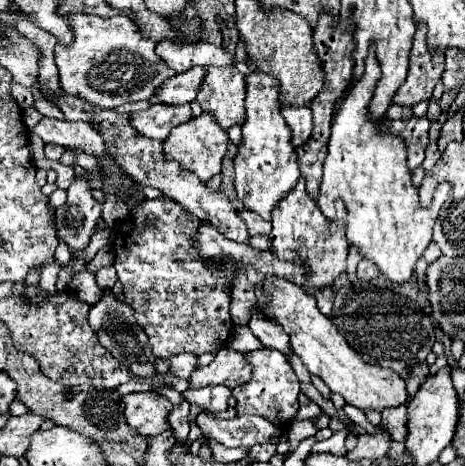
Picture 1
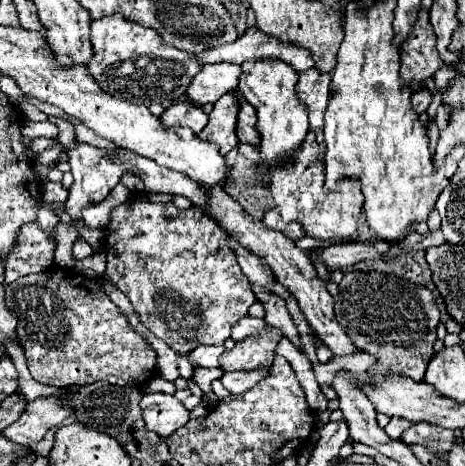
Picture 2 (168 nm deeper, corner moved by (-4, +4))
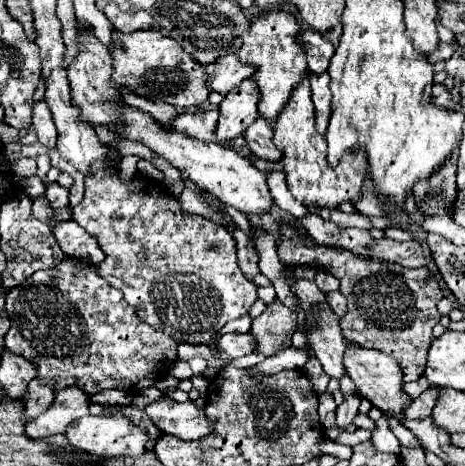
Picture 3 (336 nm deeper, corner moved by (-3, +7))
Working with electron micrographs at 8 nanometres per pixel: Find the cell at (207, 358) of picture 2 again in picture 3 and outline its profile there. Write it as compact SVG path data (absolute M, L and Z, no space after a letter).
M228 333L216 337L216 351L228 357L242 357L254 351L254 339L248 333Z

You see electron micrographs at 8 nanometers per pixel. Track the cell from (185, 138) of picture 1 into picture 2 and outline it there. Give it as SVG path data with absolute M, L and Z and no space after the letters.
M233 92L221 96L215 102L213 112L209 114L209 124L199 134L201 140L207 140L207 142L213 142L215 146L219 146L219 152L223 156L239 144L237 132L235 132L239 108L241 108L239 98Z

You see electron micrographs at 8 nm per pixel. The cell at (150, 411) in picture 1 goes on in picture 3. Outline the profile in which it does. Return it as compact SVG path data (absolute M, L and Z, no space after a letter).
M166 395L144 407L152 423L166 435L174 435L182 441L204 437L210 427L206 425L206 413L192 401L178 403Z

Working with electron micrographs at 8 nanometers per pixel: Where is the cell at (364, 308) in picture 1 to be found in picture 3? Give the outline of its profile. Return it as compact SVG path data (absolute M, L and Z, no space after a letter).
M282 227L282 237L278 239L278 257L284 265L304 265L306 263L306 265L316 265L316 267L330 267L330 273L340 281L340 293L348 301L348 305L346 305L348 311L340 319L342 333L360 345L366 345L366 347L392 355L402 367L404 381L416 381L424 373L426 355L434 341L432 327L440 321L436 303L444 297L440 291L440 285L436 283L436 279L430 275L430 271L426 267L408 269L398 263L386 263L380 259L362 259L362 257L352 255L350 251L334 251L334 249L326 249L322 245L310 247L288 227Z

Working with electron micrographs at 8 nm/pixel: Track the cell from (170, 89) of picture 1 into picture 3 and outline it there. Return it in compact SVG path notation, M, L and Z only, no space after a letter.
M229 53L224 57L218 57L214 63L206 65L206 73L208 73L206 87L210 91L226 95L230 89L234 89L240 81L250 77L250 73L254 73L254 71L255 68L250 65L240 65L238 56Z

